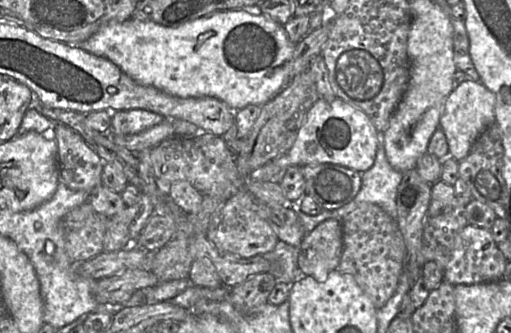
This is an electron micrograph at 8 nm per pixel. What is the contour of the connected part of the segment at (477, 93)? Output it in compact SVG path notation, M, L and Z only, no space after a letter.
M471 79L463 81L451 91L439 123L439 128L443 130L448 142L449 157L459 162L468 155L481 132L495 122L495 103L494 93L481 82Z

